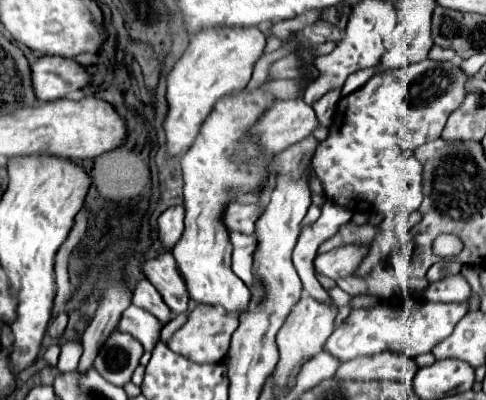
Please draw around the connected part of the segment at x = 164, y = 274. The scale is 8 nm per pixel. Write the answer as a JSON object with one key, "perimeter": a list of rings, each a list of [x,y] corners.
{"perimeter":[[[170,252],[146,260],[142,264],[142,274],[154,284],[154,288],[160,292],[162,300],[166,302],[166,306],[172,310],[174,316],[188,310],[190,298]]]}

